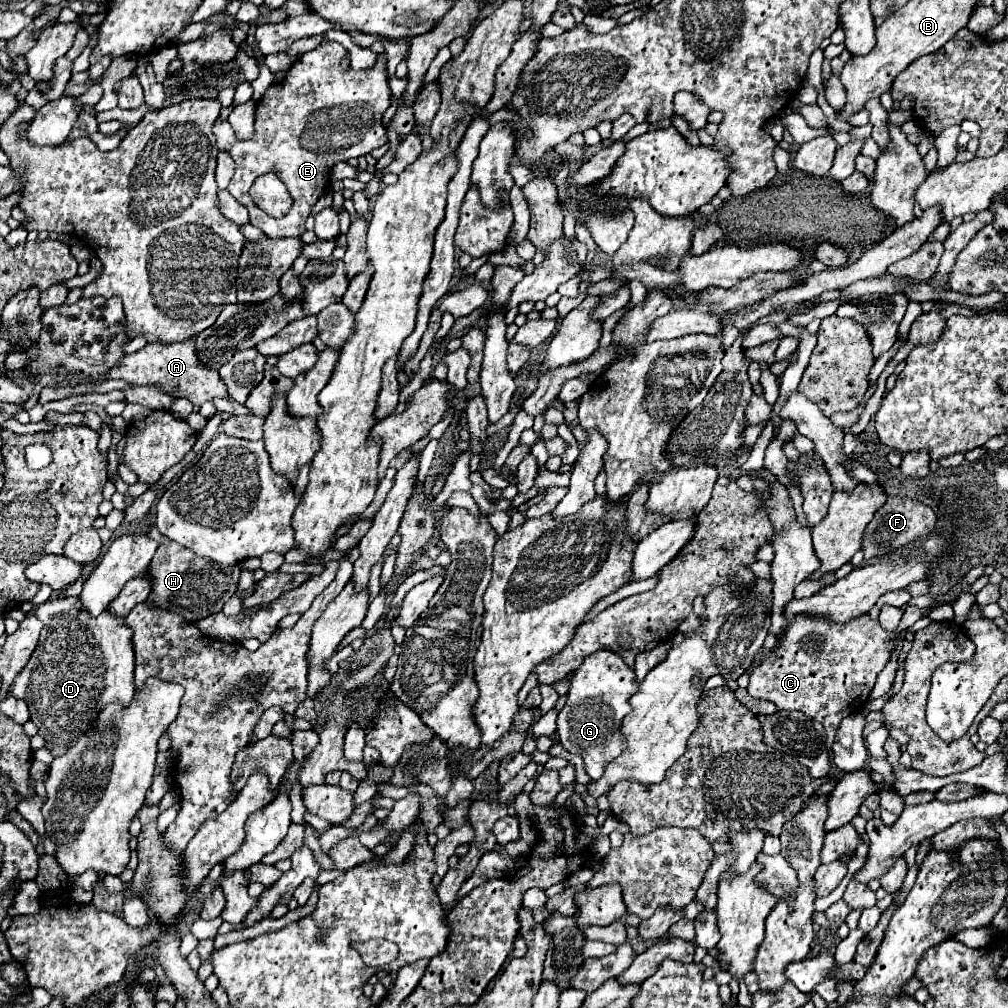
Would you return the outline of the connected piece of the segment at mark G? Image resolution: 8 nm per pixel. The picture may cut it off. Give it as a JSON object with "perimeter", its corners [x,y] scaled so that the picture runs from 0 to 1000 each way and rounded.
{"perimeter":[[[608,646],[586,648],[580,652],[566,674],[563,697],[553,711],[553,727],[557,731],[557,739],[564,747],[578,751],[580,765],[586,773],[596,773],[600,759],[604,759],[604,755],[612,753],[612,749],[620,745],[616,717],[626,703],[624,691],[628,691],[628,688],[632,688],[630,668]]]}

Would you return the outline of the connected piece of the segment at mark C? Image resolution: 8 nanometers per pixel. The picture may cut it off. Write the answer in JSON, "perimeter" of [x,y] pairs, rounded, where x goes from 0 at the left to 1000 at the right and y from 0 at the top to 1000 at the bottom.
{"perimeter":[[[898,602],[894,620],[880,628],[874,624],[872,616],[862,610],[848,612],[838,620],[826,620],[826,616],[805,616],[805,612],[791,612],[791,616],[779,624],[773,640],[771,652],[767,656],[757,656],[747,664],[743,674],[743,689],[757,695],[767,695],[771,703],[797,705],[818,721],[820,741],[826,739],[832,717],[852,707],[862,693],[870,670],[876,666],[884,654],[884,640],[896,624],[902,624],[924,604]]]}

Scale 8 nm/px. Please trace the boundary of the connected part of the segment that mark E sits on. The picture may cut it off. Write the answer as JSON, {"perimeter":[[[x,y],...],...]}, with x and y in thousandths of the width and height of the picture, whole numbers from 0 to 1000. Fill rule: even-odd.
{"perimeter":[[[320,41],[314,49],[297,57],[285,70],[281,82],[271,82],[255,102],[253,134],[249,138],[237,140],[226,120],[218,116],[211,124],[217,150],[227,152],[233,160],[233,174],[225,188],[247,207],[249,223],[257,225],[265,235],[299,235],[309,205],[326,186],[328,166],[348,156],[366,154],[384,142],[384,128],[378,122],[380,112],[388,104],[382,55],[376,55],[370,68],[346,68],[340,72],[336,63],[342,53],[336,43]],[[267,170],[283,182],[291,195],[287,211],[279,217],[263,213],[247,193],[251,178]]]}

